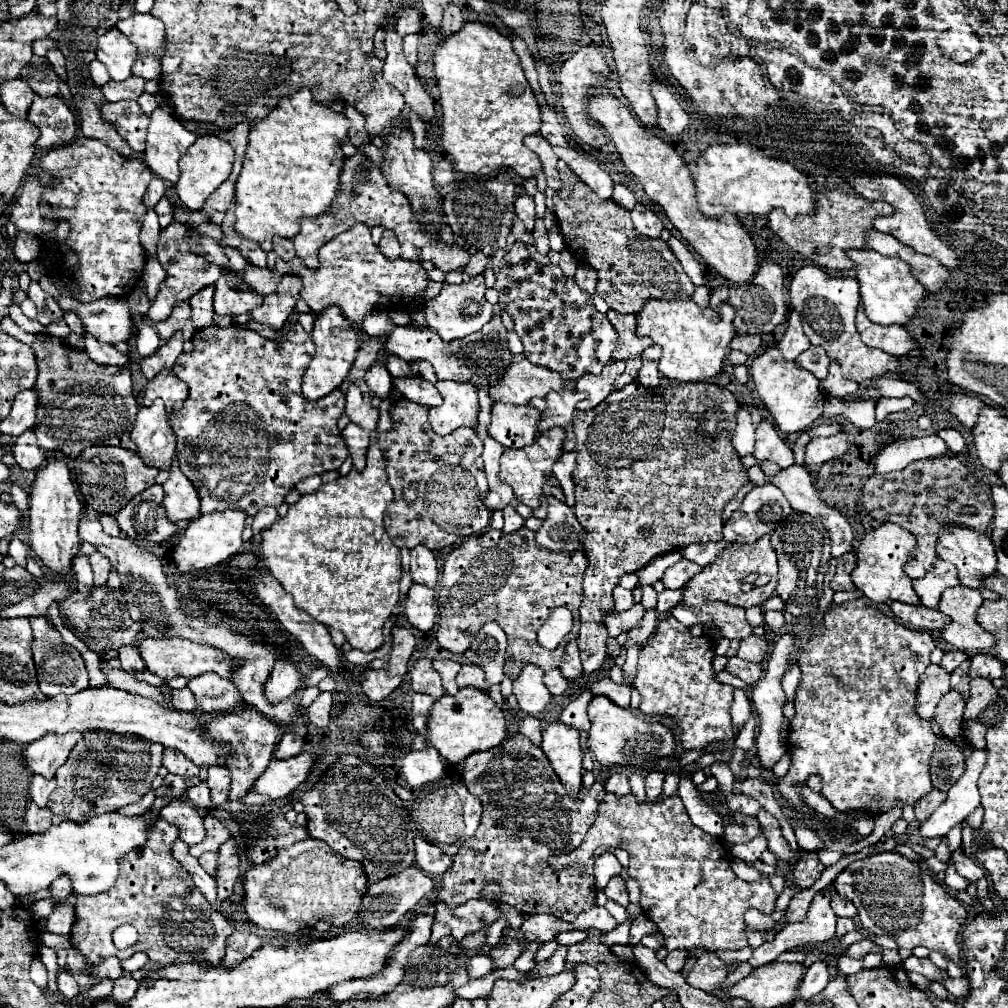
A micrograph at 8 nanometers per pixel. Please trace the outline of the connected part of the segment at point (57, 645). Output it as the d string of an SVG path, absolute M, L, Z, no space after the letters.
M30 617L30 625L32 625L32 657L34 657L34 665L36 665L36 673L38 673L38 685L40 691L48 697L64 693L64 695L74 695L82 689L88 687L88 673L82 661L82 655L76 647L68 645L62 641L60 633L50 625L50 621L46 617Z

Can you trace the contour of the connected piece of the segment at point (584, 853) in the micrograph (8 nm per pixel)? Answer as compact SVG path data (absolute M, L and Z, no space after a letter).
M606 793L606 795L602 797L600 805L598 805L598 817L596 817L594 825L588 829L588 833L586 833L582 845L580 845L578 849L574 849L572 853L564 855L564 857L550 857L550 865L552 865L554 869L562 869L562 867L566 867L566 865L572 863L572 861L588 861L588 859L592 859L592 857L596 855L596 849L598 849L598 847L610 847L610 849L612 849L612 847L622 847L622 849L628 851L628 855L630 855L630 877L640 883L640 889L642 889L640 905L642 905L642 909L644 909L644 915L646 915L650 921L654 921L654 923L658 925L660 933L662 933L664 939L668 941L668 949L684 949L684 951L690 951L690 949L700 947L700 945L702 945L702 947L708 947L708 949L742 949L748 946L747 938L744 934L744 913L746 913L750 907L754 907L754 909L758 909L760 913L766 913L766 915L770 915L770 913L776 909L778 893L772 889L770 881L768 881L768 879L760 879L760 881L754 881L754 883L746 883L746 881L738 879L738 877L732 873L732 869L730 869L730 861L732 861L732 859L730 859L728 849L720 843L718 837L704 833L702 829L698 829L698 827L690 821L690 817L688 817L688 813L686 813L686 809L684 809L680 797L666 797L666 799L662 799L662 801L646 801L646 803L640 805L640 803L636 803L636 797L634 797L632 793L628 793L628 795L624 795L624 797L616 797L616 795Z

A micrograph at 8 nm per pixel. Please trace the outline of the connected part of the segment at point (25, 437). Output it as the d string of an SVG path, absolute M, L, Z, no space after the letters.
M28 429L20 437L16 437L12 455L14 455L14 461L18 467L30 469L30 471L36 471L46 461L46 453L42 449L38 449L36 435L32 435L32 429Z

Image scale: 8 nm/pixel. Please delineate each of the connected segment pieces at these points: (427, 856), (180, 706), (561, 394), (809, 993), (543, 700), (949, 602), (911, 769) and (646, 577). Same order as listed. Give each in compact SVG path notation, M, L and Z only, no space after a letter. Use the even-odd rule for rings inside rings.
M416 837L414 839L414 845L416 845L416 865L430 873L432 877L440 877L450 865L452 865L452 857L446 855L440 847L428 843L424 837Z
M184 687L180 691L172 691L170 697L172 697L172 707L176 711L196 711L196 701L188 687Z
M562 389L562 391L552 391L546 397L546 411L540 414L538 421L538 431L546 432L554 427L562 427L566 431L564 447L562 451L572 451L574 449L574 433L572 433L572 413L576 411L576 403L580 401L580 393Z
M816 961L814 965L810 965L806 969L806 975L802 979L802 987L806 993L798 993L798 999L800 1001L812 999L814 995L818 995L828 985L828 979L830 979L830 975L828 975L826 965L822 961Z
M526 665L520 677L514 681L514 695L518 699L518 705L528 715L536 715L544 711L552 699L548 687L542 685L542 675L544 671L540 667Z
M956 585L946 589L940 595L938 611L946 613L952 623L940 631L940 637L954 645L960 651L970 653L988 653L992 651L994 637L984 633L980 625L976 625L976 609L980 607L980 593L976 589L968 589L964 585Z
M862 599L844 601L840 605L832 605L824 615L816 613L808 619L796 621L788 627L788 635L794 635L796 641L800 641L802 679L794 699L796 715L790 719L786 739L792 763L788 773L778 779L776 785L786 803L798 813L810 811L796 791L798 785L806 785L810 775L818 775L822 779L822 795L836 811L856 809L864 813L884 813L896 807L896 803L916 805L916 801L926 797L932 791L928 769L936 735L928 721L916 717L914 705L918 679L930 665L930 653L934 651L936 641L924 631L908 629L878 609L866 607ZM812 621L820 621L822 629L812 631L808 627Z
M678 551L672 553L664 553L660 557L656 557L654 561L650 561L644 569L638 571L640 577L640 585L652 585L656 581L660 581L660 577L664 575L664 569L668 569L670 565L674 565L676 561L680 561L682 555L678 555Z

